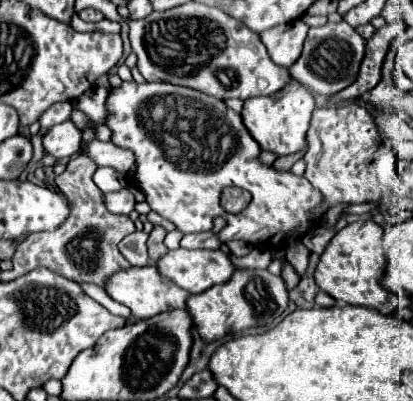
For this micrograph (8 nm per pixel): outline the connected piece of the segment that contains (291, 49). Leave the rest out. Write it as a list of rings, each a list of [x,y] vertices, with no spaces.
[[[298,20],[262,32],[260,40],[276,64],[290,66],[302,54],[302,42],[306,38],[306,32],[308,32],[308,24],[304,20]]]

